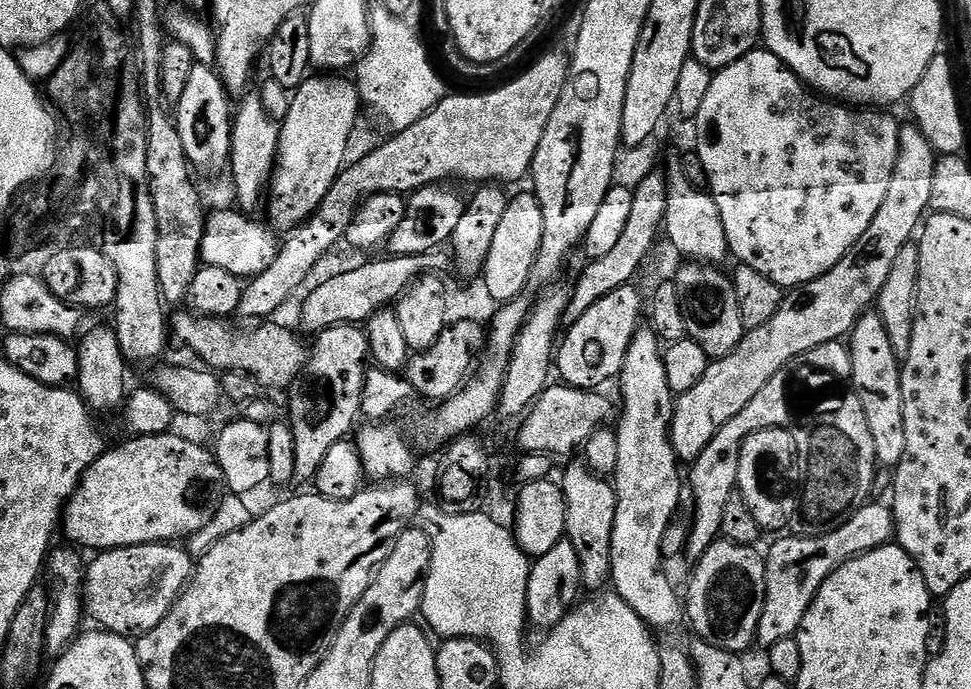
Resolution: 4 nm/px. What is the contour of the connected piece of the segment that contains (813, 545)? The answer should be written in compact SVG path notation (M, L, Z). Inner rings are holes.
M869 502L838 530L824 536L792 535L796 536L773 539L776 541L766 551L766 602L756 631L759 647L764 650L772 648L774 642L782 642L782 638L795 637L822 582L846 561L889 543L896 535L896 519L887 503Z

